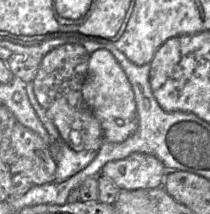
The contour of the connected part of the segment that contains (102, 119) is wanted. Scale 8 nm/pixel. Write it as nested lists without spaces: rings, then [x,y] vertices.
[[[99,49],[91,54],[87,78],[82,87],[82,96],[98,119],[105,142],[123,142],[137,130],[139,115],[132,86],[110,51]]]

